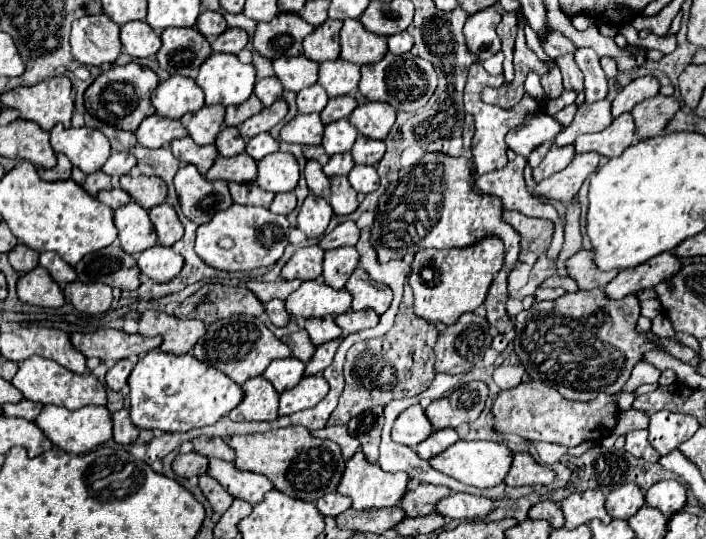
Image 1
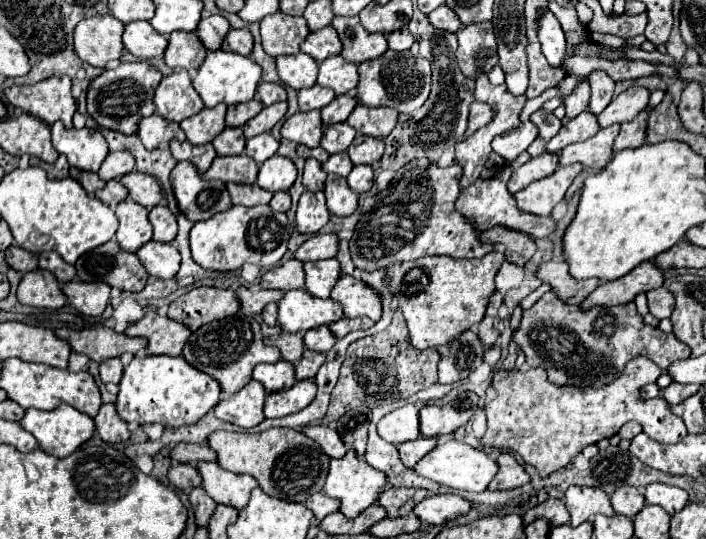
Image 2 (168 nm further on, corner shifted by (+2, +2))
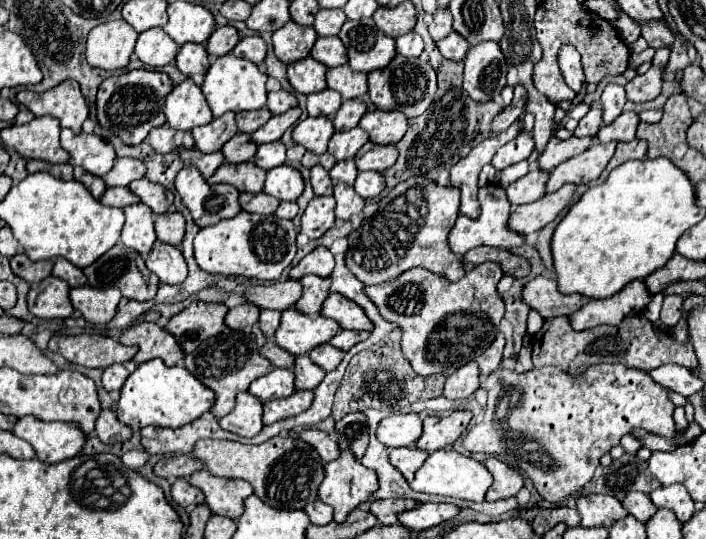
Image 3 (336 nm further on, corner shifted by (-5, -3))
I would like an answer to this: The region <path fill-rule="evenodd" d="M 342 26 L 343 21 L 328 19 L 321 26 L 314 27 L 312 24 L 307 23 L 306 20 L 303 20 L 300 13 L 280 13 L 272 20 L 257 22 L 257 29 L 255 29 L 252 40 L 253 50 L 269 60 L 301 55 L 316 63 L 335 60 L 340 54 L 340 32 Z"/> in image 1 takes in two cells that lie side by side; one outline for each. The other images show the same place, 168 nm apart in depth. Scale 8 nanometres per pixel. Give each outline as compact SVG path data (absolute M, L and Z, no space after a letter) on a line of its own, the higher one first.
M280 13L272 20L257 22L256 27L253 50L269 60L304 55L303 41L314 29L300 13Z
M325 20L324 24L314 27L303 41L302 48L305 58L316 63L335 60L340 54L340 32L343 21Z

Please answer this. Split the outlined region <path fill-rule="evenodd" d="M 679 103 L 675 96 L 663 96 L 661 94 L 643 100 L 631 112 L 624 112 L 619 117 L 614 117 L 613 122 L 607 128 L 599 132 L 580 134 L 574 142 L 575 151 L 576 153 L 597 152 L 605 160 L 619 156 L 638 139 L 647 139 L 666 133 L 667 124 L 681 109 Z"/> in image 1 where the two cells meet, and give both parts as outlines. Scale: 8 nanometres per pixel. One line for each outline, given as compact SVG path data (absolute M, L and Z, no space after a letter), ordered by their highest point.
M661 94L639 102L630 112L635 120L638 139L666 133L667 124L681 109L679 103L675 96Z
M624 112L614 117L607 128L599 132L580 134L575 139L576 153L597 152L605 160L619 156L638 141L638 132L633 115Z

